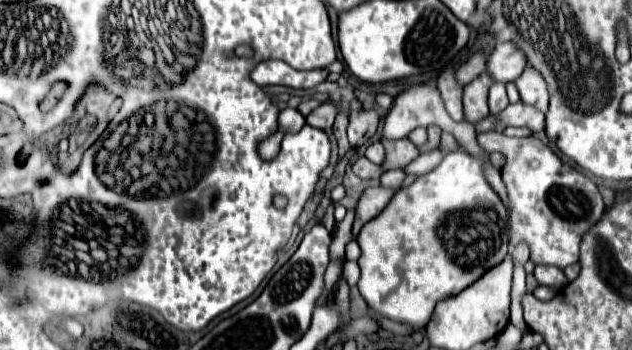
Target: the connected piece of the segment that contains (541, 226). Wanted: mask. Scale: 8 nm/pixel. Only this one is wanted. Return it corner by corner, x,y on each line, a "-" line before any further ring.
492,130
478,134
478,144
484,150
500,152
506,158
506,164
502,168
502,180
506,184
512,204
512,244
516,246
520,240
528,242
530,258
534,264
566,268
578,262
578,248
584,232
594,226
604,212
604,200
596,184
582,172
562,162
536,136
506,138
504,134

